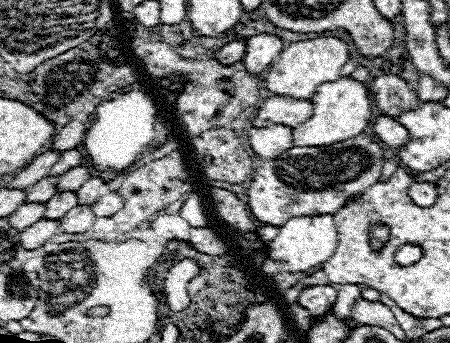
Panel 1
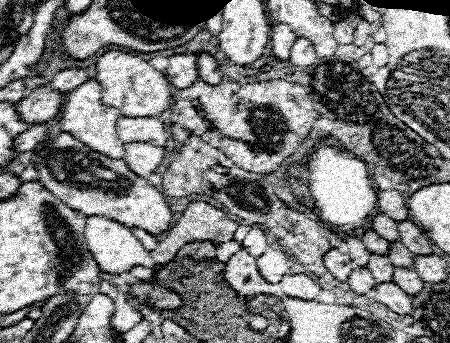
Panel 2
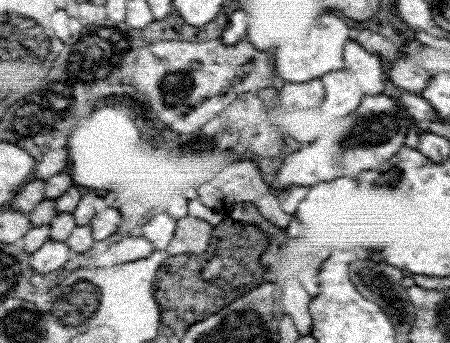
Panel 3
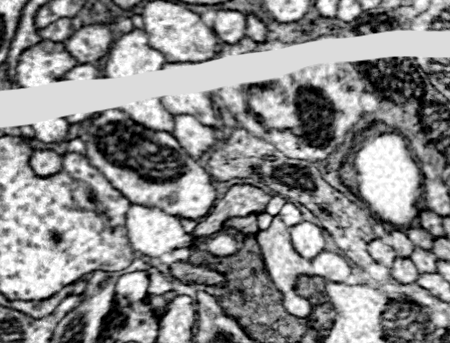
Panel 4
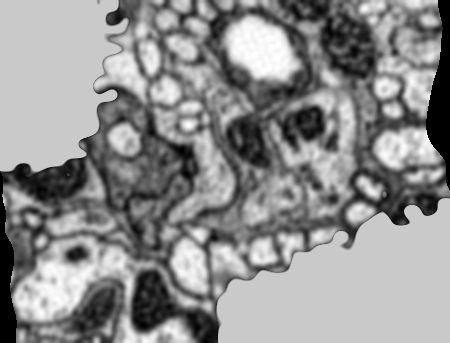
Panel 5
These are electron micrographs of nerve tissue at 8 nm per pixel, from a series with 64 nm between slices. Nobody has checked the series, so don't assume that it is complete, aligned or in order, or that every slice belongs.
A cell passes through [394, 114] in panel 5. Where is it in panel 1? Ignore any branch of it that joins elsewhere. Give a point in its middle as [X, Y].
[173, 10]

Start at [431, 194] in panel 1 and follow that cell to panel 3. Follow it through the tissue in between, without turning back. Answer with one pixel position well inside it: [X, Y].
[439, 149]

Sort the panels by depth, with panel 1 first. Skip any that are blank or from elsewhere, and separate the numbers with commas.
1, 4, 2, 3, 5

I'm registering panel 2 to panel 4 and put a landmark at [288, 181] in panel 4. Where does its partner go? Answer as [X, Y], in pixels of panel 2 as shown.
[246, 206]

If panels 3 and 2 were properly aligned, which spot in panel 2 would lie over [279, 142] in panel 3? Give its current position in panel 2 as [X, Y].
[161, 175]

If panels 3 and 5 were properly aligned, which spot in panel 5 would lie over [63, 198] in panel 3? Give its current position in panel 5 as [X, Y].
[203, 0]

